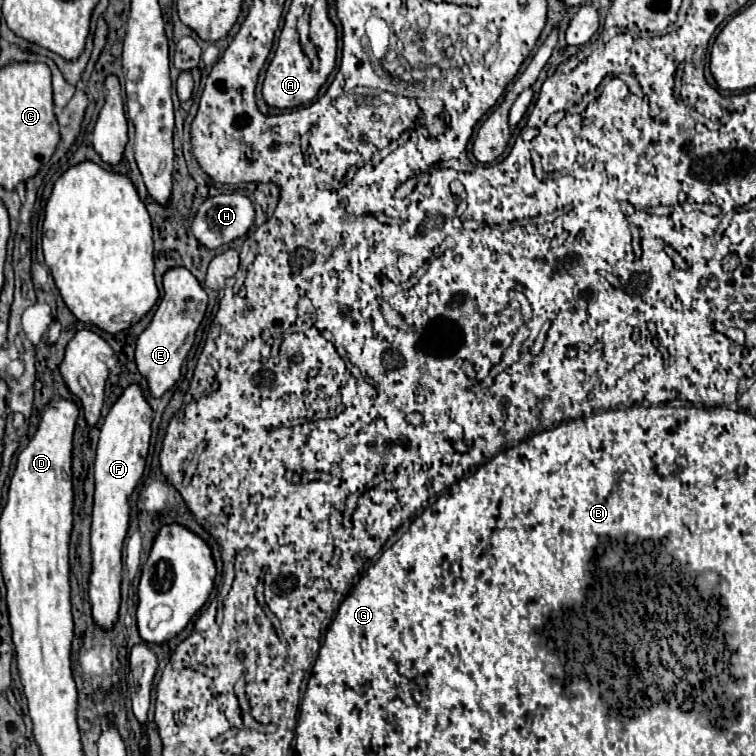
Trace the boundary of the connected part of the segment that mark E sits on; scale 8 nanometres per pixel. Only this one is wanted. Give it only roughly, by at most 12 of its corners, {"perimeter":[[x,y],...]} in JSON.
{"perimeter":[[188,268],[164,272],[164,298],[136,340],[160,398],[180,378],[208,296]]}

